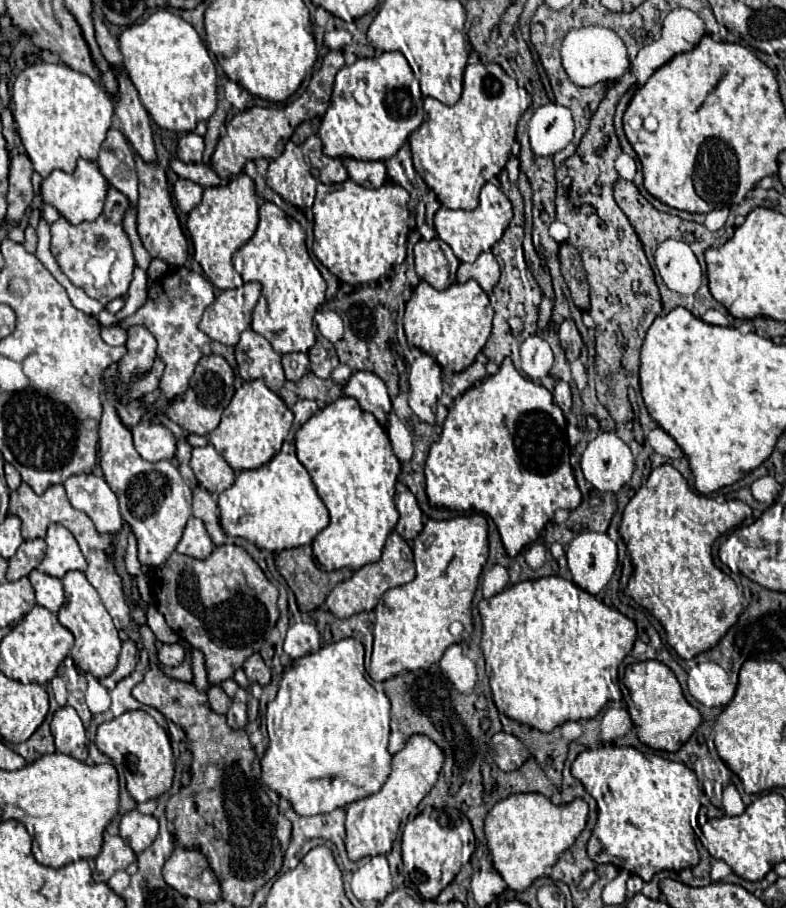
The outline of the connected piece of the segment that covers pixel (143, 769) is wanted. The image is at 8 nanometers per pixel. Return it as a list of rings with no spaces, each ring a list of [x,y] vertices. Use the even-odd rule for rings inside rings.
[[[141,710],[125,712],[111,722],[103,722],[97,728],[95,738],[97,748],[107,754],[115,766],[119,766],[127,780],[127,790],[135,802],[147,802],[159,798],[163,792],[171,788],[173,774],[175,774],[175,758],[171,750],[171,742],[167,732],[147,714]]]

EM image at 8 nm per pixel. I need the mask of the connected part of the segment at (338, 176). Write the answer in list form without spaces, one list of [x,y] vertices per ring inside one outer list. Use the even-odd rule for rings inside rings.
[[[317,134],[309,136],[303,144],[287,142],[285,152],[269,162],[267,170],[267,186],[273,188],[287,204],[293,204],[297,208],[311,208],[313,206],[317,184],[341,184],[347,180],[347,170],[341,162],[341,158],[331,158],[323,154],[321,140]]]

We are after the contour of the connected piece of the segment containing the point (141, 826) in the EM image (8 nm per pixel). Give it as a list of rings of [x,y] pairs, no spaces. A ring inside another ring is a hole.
[[[131,810],[121,818],[119,834],[133,848],[135,854],[141,854],[157,838],[159,824],[153,816],[141,814],[139,810]]]

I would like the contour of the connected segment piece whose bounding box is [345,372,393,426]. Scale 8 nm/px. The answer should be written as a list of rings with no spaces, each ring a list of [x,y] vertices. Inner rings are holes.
[[[353,372],[353,380],[349,380],[349,388],[345,388],[345,394],[353,396],[359,406],[371,412],[383,426],[387,424],[393,408],[387,386],[379,376],[373,376],[371,372]]]

